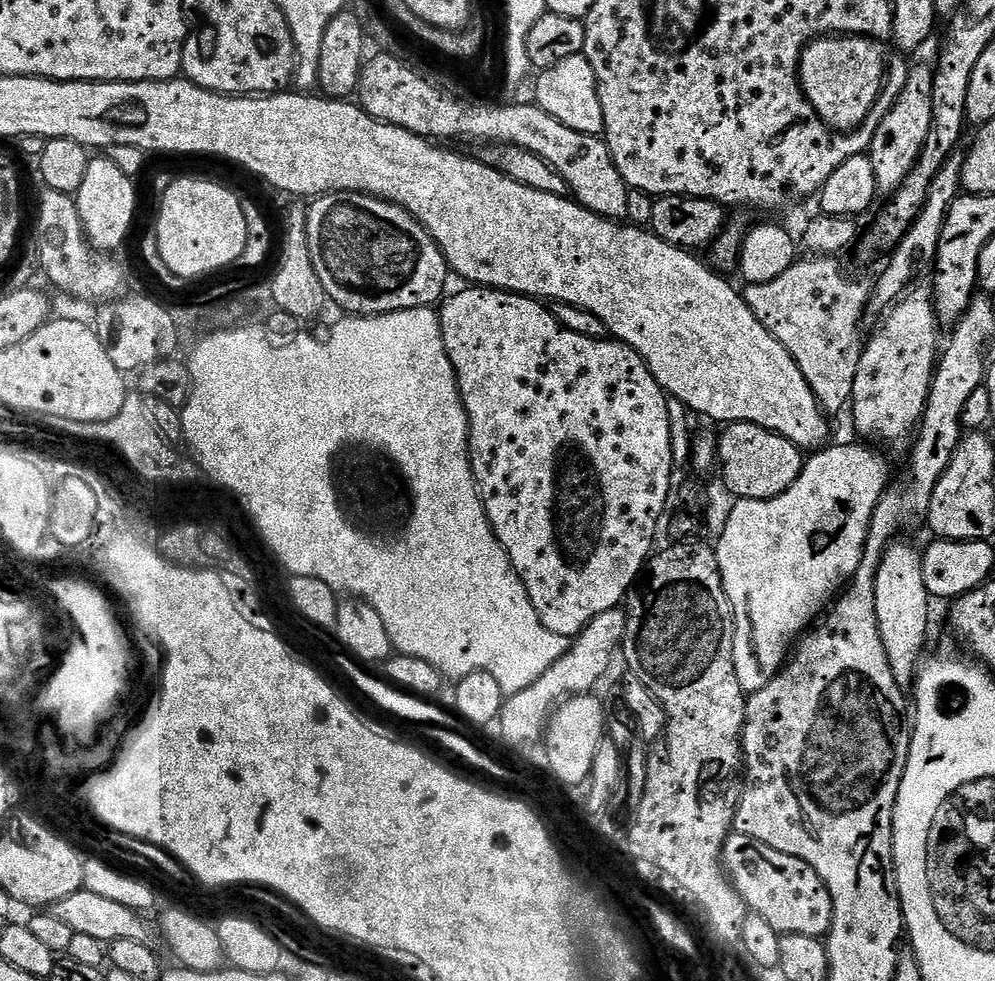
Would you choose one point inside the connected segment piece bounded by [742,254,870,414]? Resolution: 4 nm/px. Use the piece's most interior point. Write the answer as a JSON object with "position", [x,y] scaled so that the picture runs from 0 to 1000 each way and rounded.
{"position":[819,315]}

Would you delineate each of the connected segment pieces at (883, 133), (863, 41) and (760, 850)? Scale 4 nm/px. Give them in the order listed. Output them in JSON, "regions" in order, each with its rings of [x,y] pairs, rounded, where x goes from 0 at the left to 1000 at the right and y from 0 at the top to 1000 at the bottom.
{"regions":[[[[918,64],[913,71],[911,88],[903,96],[903,104],[886,122],[886,128],[878,137],[878,145],[870,158],[876,166],[876,176],[880,195],[885,201],[894,202],[911,186],[911,177],[919,173],[927,149],[931,149],[931,137],[935,137],[935,120],[939,120],[939,80],[938,70],[929,65]]],[[[867,37],[824,38],[804,56],[804,89],[828,126],[840,135],[859,134],[884,98],[890,56],[881,42]]],[[[737,847],[728,860],[727,879],[732,896],[748,916],[752,929],[766,932],[779,950],[785,954],[810,952],[810,956],[831,955],[836,947],[838,919],[830,899],[822,895],[822,887],[818,887],[818,883],[742,847]]]]}

